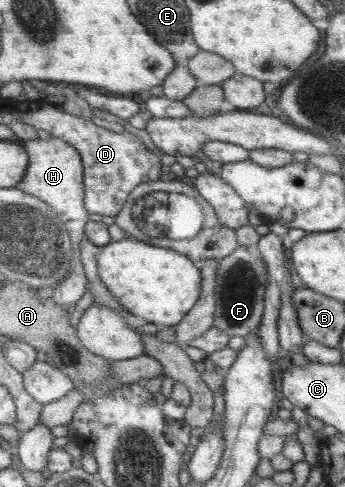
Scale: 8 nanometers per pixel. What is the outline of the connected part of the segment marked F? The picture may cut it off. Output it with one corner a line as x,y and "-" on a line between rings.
239,245
233,254
222,258
218,270
217,312
215,326
227,333
230,337
242,336
246,338
252,332
260,331
265,312
265,293
269,284
269,271
264,258
257,249

